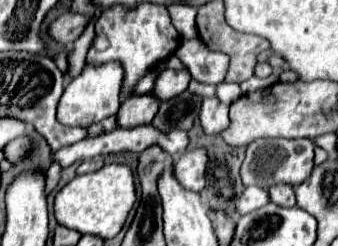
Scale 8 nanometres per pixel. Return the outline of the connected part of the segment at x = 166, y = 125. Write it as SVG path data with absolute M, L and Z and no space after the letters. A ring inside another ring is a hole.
M184 90L176 98L170 98L168 102L160 104L160 110L152 120L152 126L162 132L168 132L170 128L190 130L194 118L200 112L200 104L202 104L202 96L196 96L190 90Z

